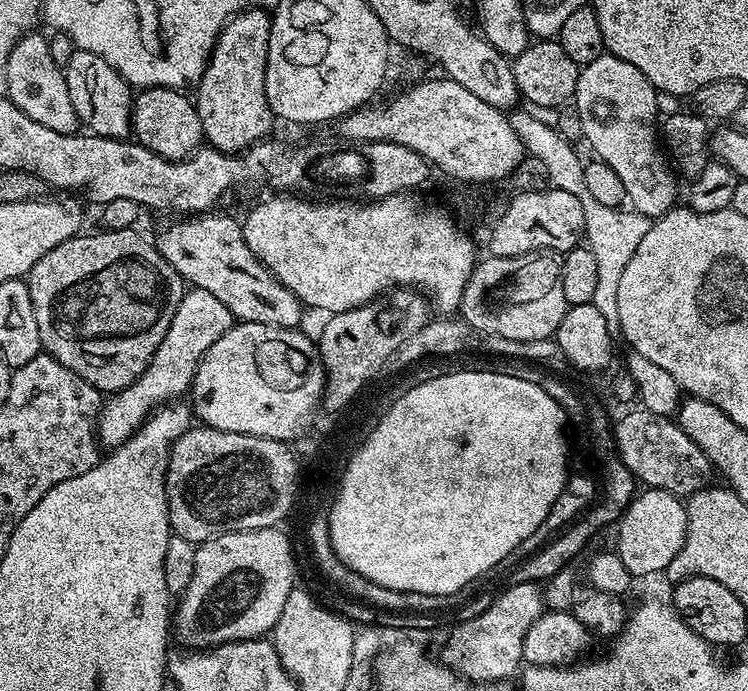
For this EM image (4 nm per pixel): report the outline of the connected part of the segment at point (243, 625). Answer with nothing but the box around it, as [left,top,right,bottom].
[170,527,297,650]

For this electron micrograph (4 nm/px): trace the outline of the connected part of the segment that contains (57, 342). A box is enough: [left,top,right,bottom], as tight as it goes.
[26,228,186,394]

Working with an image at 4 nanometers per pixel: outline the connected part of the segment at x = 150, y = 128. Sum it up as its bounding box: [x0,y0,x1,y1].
[132,88,204,160]

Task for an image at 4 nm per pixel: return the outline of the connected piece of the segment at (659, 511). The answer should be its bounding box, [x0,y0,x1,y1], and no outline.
[614,487,688,578]

